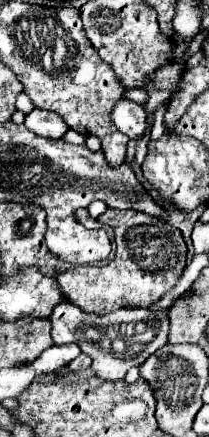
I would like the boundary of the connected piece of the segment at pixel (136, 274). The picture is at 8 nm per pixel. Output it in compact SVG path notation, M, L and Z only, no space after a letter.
M108 208L98 222L114 228L116 256L106 266L76 266L56 276L62 294L72 304L90 314L108 314L118 308L150 308L178 284L186 268L186 244L178 228L138 210L114 208Z

